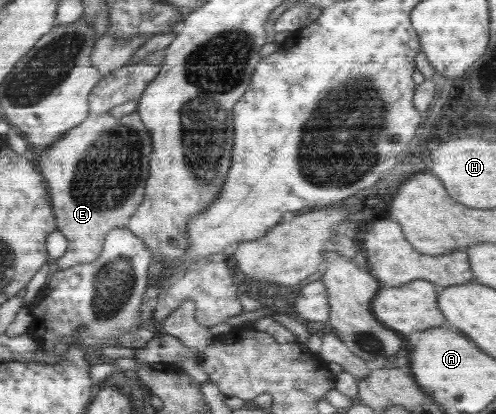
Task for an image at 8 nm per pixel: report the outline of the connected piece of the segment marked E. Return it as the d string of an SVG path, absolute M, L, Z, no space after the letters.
M147 59L128 62L123 67L115 69L102 80L88 97L88 116L77 127L67 131L66 136L57 144L36 157L43 177L50 184L51 197L55 197L55 213L59 213L59 233L67 239L67 249L60 258L53 262L59 270L65 270L77 264L91 263L102 253L105 247L106 235L115 229L123 229L131 216L145 200L145 187L149 175L149 155L151 155L151 135L147 133L146 125L141 116L132 114L121 119L111 115L111 109L123 105L127 101L137 101L142 93L158 76L161 67L152 65Z

